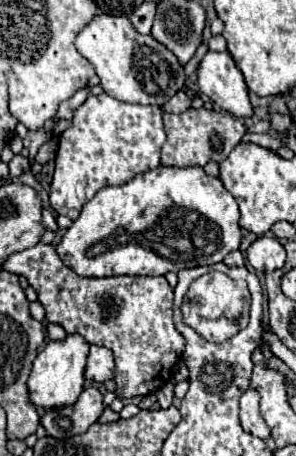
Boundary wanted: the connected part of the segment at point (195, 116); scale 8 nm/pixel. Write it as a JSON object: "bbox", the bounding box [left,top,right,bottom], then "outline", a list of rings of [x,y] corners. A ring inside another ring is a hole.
{"bbox":[162,109,246,167],"outline":[[[186,109],[180,115],[164,113],[164,129],[166,129],[166,143],[162,145],[162,165],[164,167],[204,167],[208,161],[220,163],[226,155],[240,143],[246,127],[240,119],[232,115],[224,115],[214,109]]]}

